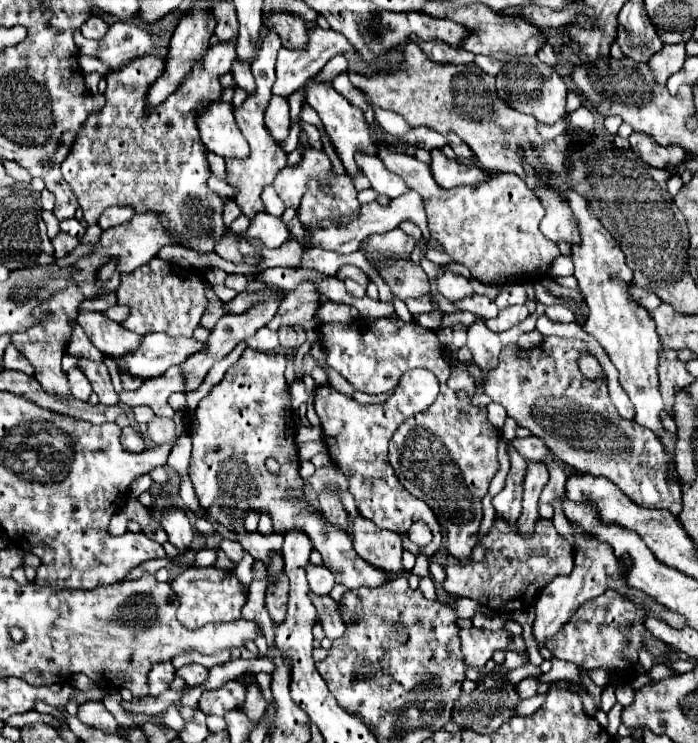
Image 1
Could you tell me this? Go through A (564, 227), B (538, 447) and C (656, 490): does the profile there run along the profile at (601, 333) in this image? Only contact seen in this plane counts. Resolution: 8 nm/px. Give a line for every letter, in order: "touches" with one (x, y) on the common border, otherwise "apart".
A: touches (575, 220)
B: apart
C: touches (662, 450)

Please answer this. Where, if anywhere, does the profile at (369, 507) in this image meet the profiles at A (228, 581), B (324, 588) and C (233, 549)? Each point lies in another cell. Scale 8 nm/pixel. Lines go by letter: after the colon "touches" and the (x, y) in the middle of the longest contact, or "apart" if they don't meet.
A: apart
B: apart
C: apart

